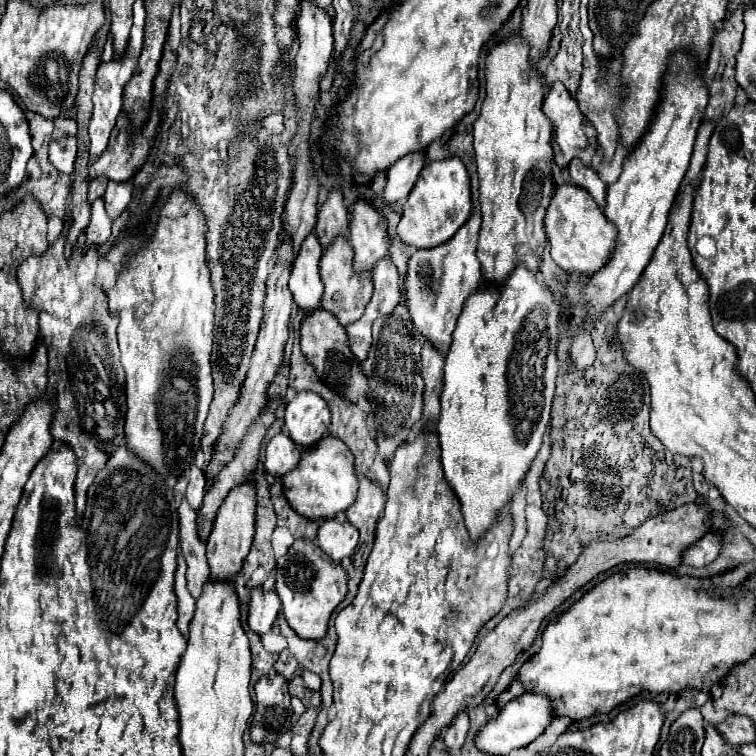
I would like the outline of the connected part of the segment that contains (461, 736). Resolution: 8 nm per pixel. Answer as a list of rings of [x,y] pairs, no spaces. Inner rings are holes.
[[[458,713],[458,717],[454,717],[452,725],[448,725],[442,733],[442,739],[446,743],[448,749],[458,749],[462,747],[464,739],[466,739],[466,733],[468,733],[468,727],[470,727],[470,719],[468,719],[468,713]]]

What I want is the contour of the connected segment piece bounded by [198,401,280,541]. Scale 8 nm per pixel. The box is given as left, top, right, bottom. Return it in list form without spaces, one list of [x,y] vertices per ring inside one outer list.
[[[270,401],[268,407],[264,409],[264,413],[256,419],[254,427],[250,427],[248,435],[242,439],[238,453],[234,455],[234,459],[220,471],[220,475],[214,479],[214,485],[208,489],[206,493],[206,503],[202,505],[202,519],[198,521],[198,537],[200,541],[206,541],[210,535],[210,527],[214,523],[214,515],[216,509],[220,507],[222,499],[226,497],[226,493],[238,485],[240,481],[244,481],[250,473],[254,473],[256,463],[258,463],[258,453],[260,453],[260,443],[270,427],[270,423],[274,421],[276,409],[278,409],[278,401]]]

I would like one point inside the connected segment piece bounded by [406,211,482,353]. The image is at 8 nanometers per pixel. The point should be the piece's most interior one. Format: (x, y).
(439, 279)

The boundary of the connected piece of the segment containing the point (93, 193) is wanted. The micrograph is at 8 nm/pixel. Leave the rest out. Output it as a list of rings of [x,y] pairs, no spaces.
[[[96,177],[96,179],[90,179],[90,189],[88,189],[88,201],[92,203],[94,199],[102,197],[104,195],[104,189],[108,185],[108,179],[106,177]]]

